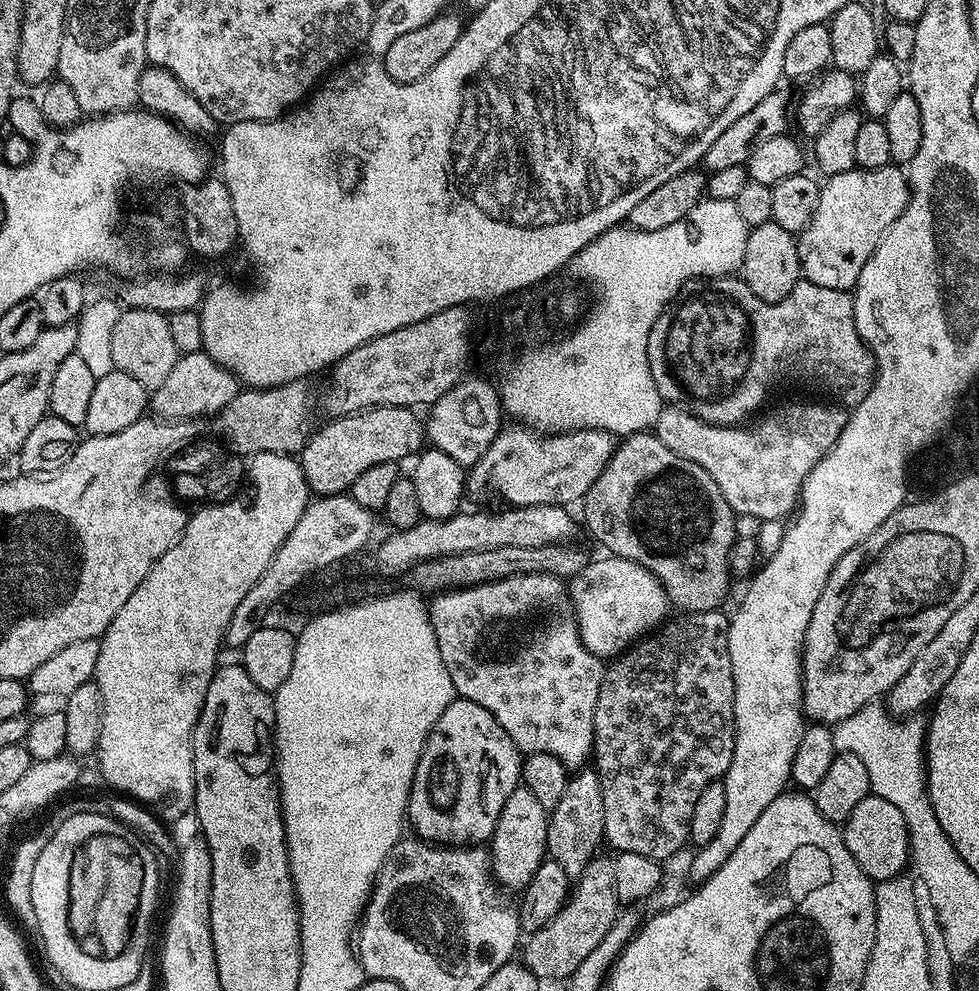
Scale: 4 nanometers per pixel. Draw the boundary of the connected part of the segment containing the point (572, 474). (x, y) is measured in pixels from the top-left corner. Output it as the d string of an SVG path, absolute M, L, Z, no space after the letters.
M504 426L500 429L493 444L482 454L479 461L471 466L466 476L466 492L469 497L477 496L484 500L491 494L492 488L505 501L505 505L514 508L526 506L546 506L558 504L572 506L572 503L583 501L584 496L598 482L598 474L606 470L610 458L616 453L617 437L606 430L587 428L577 432L558 432L541 434L527 426Z

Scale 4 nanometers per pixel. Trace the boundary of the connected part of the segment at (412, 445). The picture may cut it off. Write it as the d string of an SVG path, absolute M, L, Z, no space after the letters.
M382 406L381 408L365 408L363 412L340 414L329 422L325 428L320 427L313 433L298 459L309 489L316 496L339 496L347 493L352 484L370 466L378 466L378 462L404 462L404 459L415 457L425 447L425 421L416 417L417 413L410 408L398 406Z

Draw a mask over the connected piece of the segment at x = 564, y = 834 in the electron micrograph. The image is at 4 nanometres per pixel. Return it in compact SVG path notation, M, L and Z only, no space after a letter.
M585 766L579 770L573 771L568 778L566 791L562 794L562 798L558 802L558 806L554 806L554 810L548 817L548 851L547 855L554 862L558 862L558 866L562 866L562 870L566 870L566 874L570 878L580 877L587 864L598 856L600 844L605 843L604 838L604 811L602 810L602 782L600 775L596 773L595 767Z

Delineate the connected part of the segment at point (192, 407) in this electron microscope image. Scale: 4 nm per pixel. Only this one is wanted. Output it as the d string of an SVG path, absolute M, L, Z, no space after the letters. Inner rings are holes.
M186 352L177 359L174 370L150 396L150 408L157 417L166 420L198 420L215 417L223 410L226 402L242 390L242 385L235 374L226 370L214 358L203 352Z

